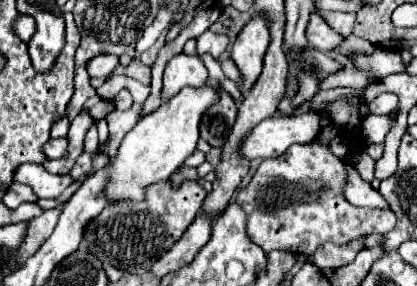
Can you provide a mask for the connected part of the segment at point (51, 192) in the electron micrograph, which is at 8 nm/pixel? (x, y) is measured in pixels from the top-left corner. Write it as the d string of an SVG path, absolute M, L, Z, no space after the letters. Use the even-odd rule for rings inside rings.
M22 165L16 173L16 181L30 185L40 199L58 199L64 189L74 181L70 175L52 175L42 165Z

